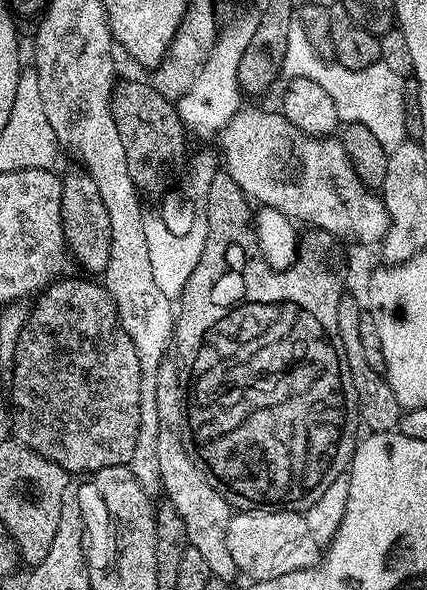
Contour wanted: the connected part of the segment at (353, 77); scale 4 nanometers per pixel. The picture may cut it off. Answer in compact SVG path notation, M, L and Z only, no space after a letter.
M298 19L291 20L285 42L280 49L281 53L281 76L283 73L283 78L286 79L307 77L312 79L312 83L320 83L320 87L328 91L332 103L336 103L339 122L368 127L368 131L372 131L372 135L380 139L387 153L396 151L396 147L400 147L400 143L407 140L404 127L406 108L402 90L403 77L396 75L396 71L391 71L381 59L372 67L364 67L360 71L352 71L337 63L328 63L327 58L319 55L314 49L314 44L306 38L302 22Z

